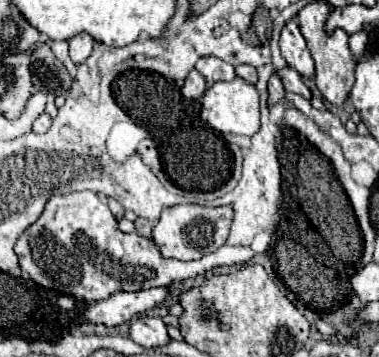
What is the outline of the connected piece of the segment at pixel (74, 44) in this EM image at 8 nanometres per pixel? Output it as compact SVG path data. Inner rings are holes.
M80 33L76 37L70 39L70 59L76 63L76 65L82 65L90 53L92 53L92 47L94 47L94 39L86 33Z

